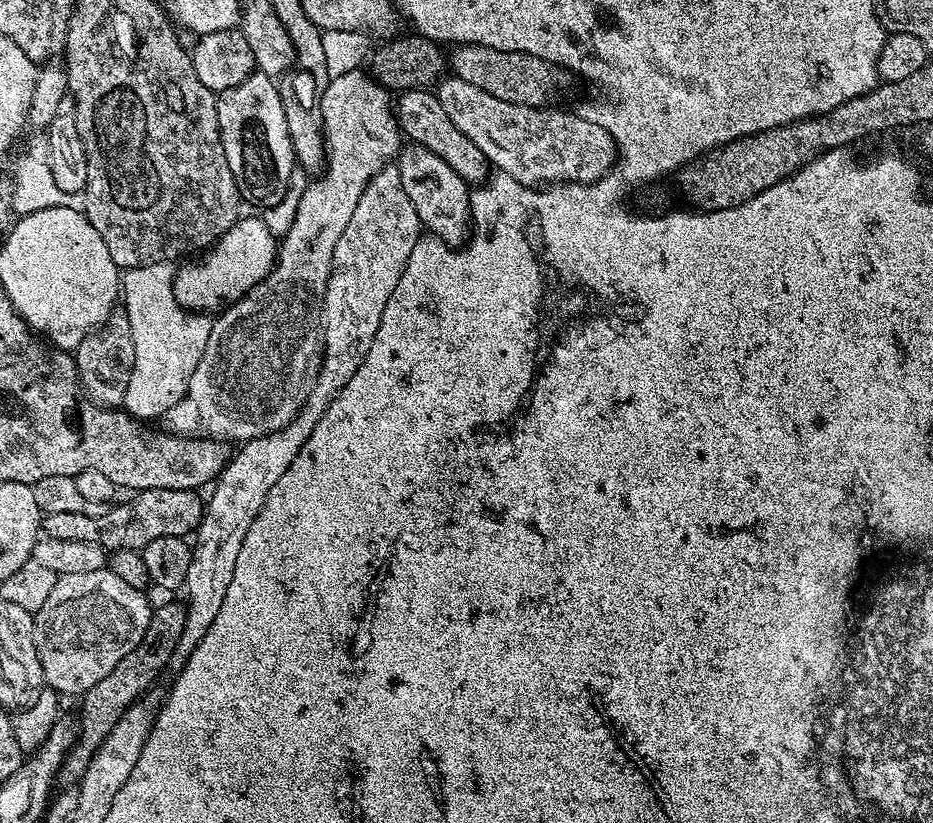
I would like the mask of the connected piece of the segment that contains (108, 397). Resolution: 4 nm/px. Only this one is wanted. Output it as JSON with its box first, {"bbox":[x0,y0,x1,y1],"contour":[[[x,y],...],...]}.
{"bbox":[74,313,135,408],"contour":[[[112,313],[107,323],[82,340],[74,350],[74,359],[76,369],[79,370],[81,387],[91,402],[105,408],[123,407],[135,360],[134,342],[127,313]]]}

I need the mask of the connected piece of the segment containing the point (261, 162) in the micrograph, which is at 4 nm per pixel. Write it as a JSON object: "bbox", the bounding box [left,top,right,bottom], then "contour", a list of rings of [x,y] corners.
{"bbox":[216,71,296,210],"contour":[[[260,71],[251,72],[242,82],[238,82],[238,86],[230,86],[219,93],[216,105],[222,150],[226,150],[226,162],[230,162],[241,201],[245,205],[257,204],[260,210],[282,203],[291,182],[296,156],[292,152],[290,134],[286,130],[286,114],[282,114],[282,98],[277,81]]]}

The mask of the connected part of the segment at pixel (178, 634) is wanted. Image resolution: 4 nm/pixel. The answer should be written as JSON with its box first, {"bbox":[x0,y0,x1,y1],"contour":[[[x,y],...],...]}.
{"bbox":[58,603,188,785],"contour":[[[183,603],[157,607],[142,642],[138,642],[138,646],[134,646],[134,650],[130,650],[130,654],[126,654],[126,658],[122,658],[122,662],[118,662],[118,666],[114,666],[114,670],[110,670],[106,678],[102,678],[102,682],[90,686],[90,690],[84,693],[79,701],[80,724],[78,720],[76,744],[68,751],[60,767],[58,780],[61,785],[79,785],[94,754],[100,749],[110,730],[114,730],[118,718],[122,718],[122,714],[126,714],[126,710],[141,699],[140,695],[163,674],[164,667],[167,669],[171,665],[178,638],[182,638],[182,626],[186,626],[187,613],[188,609]]]}

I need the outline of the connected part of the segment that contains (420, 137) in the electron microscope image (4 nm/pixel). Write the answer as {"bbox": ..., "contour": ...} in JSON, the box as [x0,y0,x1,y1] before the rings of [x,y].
{"bbox":[394,88,490,186],"contour":[[[409,88],[395,97],[394,111],[397,126],[411,143],[426,146],[426,150],[434,150],[434,154],[438,154],[438,158],[442,158],[442,162],[448,163],[453,170],[458,170],[460,177],[468,181],[469,185],[476,186],[488,179],[490,165],[482,150],[470,142],[470,138],[466,138],[458,126],[454,126],[450,114],[442,110],[442,102],[438,102],[435,91]]]}

